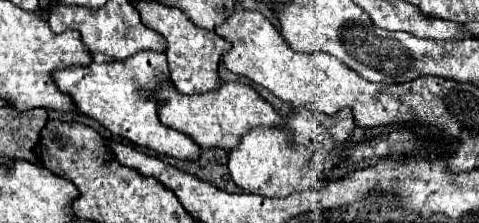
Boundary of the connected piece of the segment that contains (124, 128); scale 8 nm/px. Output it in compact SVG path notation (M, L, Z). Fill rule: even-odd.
M137 52L127 60L103 62L103 64L91 62L89 66L59 68L59 70L53 70L51 76L57 88L73 100L79 112L95 118L113 134L123 136L137 146L145 146L179 160L199 158L201 148L183 132L163 126L157 118L157 104L153 102L153 98L141 96L137 92L139 88L153 88L157 82L169 78L167 58L163 52Z

